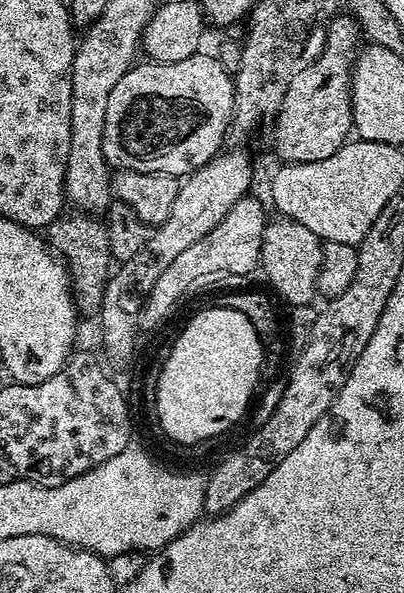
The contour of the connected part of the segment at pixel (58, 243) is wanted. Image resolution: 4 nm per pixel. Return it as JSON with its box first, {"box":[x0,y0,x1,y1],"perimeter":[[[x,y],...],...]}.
{"box":[45,211,113,315],"perimeter":[[[78,211],[65,213],[47,226],[45,239],[54,254],[62,260],[67,259],[65,265],[69,274],[69,285],[73,290],[75,309],[83,315],[98,314],[103,302],[103,289],[111,273],[109,263],[112,264],[113,261],[106,226],[90,214],[82,214]]]}

